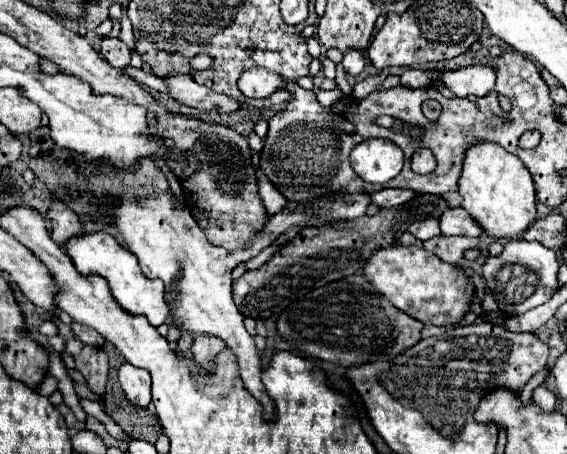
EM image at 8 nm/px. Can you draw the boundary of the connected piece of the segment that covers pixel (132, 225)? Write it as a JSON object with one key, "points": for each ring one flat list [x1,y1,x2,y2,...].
{"points":[[149,189,145,197,121,197,117,203,111,205,113,211,113,229,121,235,127,249,137,257,139,267,143,275,151,279,161,279,165,283,167,301,171,307,169,321,175,321,181,329,181,333,191,335,217,335,225,341,227,347,233,349,239,361,239,373,245,383,245,387,253,393,255,399,259,399,265,407,265,419,273,417,273,403,261,383,261,365,259,365,259,351,253,343,253,337,247,333,243,325,243,315,237,311,233,299,231,299,231,271,237,263,251,259,259,255,265,247,269,247,283,231,291,227,301,227,309,219,325,219,325,221,337,221,337,219,355,219,365,215,365,209,369,205,369,195,365,193,343,193,339,199,325,199,321,207,309,209,309,205,299,205,297,209,283,207,279,213,275,213,267,223,265,231,253,239,253,245,249,245,245,251,229,253,221,247,213,247,203,231,199,229,197,221,193,219,187,205,183,205,175,193,171,191,155,191]]}

